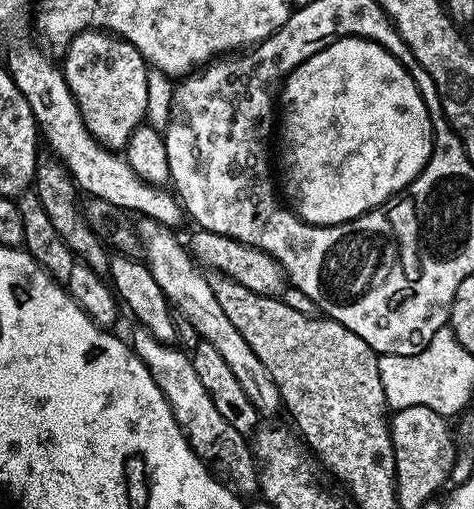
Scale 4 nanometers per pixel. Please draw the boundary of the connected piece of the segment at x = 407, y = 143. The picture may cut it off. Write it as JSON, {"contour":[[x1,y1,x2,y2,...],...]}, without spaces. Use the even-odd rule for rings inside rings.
{"contour":[[344,36,340,40,334,41,330,46,326,46,326,50,318,50,318,54,314,54,310,58,306,58,306,62,302,62,289,76,285,76,284,83,280,85,280,95,278,97,278,152,280,148,280,160,278,156,278,180,284,183,284,192,288,195,287,203,290,205,293,212,300,219,305,220,308,224,319,224,327,226,329,224,344,224,348,220,357,220,362,214,366,214,370,209,378,207,380,204,385,204,387,200,397,196,399,192,409,188,415,180,424,173,426,162,432,153,432,123,430,122,430,114,426,110,426,102,422,102,422,94,418,90,418,86,414,82,411,71,407,67,403,68,400,65,400,60,392,52,387,52,380,44,375,44,375,39,365,38,363,36]]}

